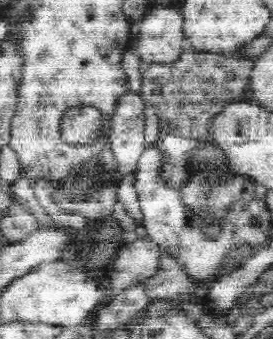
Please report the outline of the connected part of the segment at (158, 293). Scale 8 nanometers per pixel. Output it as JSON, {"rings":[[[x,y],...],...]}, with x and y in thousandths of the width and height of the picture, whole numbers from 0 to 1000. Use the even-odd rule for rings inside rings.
{"rings":[[[615,755],[586,758],[571,808],[527,826],[516,838],[520,853],[527,853],[527,870],[553,891],[667,873],[711,876],[722,858],[722,844],[711,841],[711,829],[696,829],[659,799],[652,776]]]}

